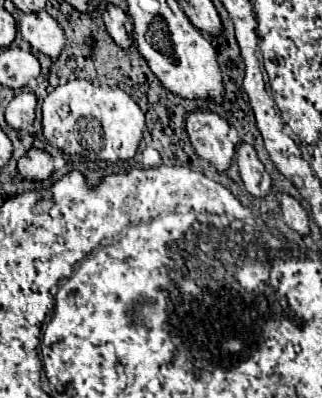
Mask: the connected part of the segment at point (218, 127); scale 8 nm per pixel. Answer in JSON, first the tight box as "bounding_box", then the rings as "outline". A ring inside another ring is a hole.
{"bounding_box":[187,110,235,172],"outline":[[[195,110],[187,116],[187,134],[197,156],[207,160],[217,172],[225,172],[231,166],[235,146],[227,138],[227,120],[217,114]]]}

